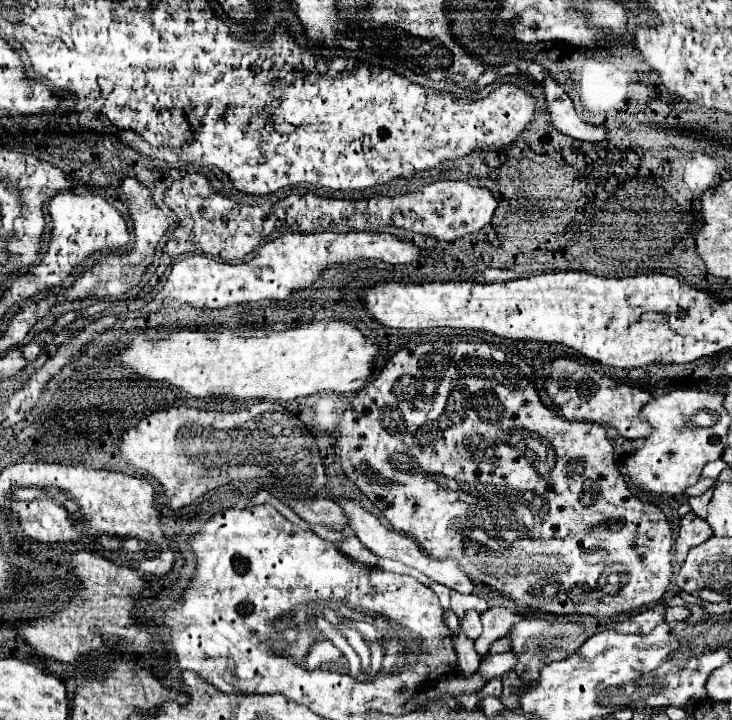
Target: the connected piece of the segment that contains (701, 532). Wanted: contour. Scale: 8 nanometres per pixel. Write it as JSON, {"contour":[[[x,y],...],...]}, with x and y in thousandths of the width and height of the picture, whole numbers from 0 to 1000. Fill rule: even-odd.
{"contour":[[[940,711],[937,717],[929,719],[929,736],[926,736],[926,747],[923,747],[923,758],[921,758],[921,767],[923,767],[923,778],[926,781],[934,781],[940,764],[945,758],[954,758],[959,756],[964,747],[973,744],[973,733],[970,728],[964,728],[962,719],[951,717],[948,711]]]}

